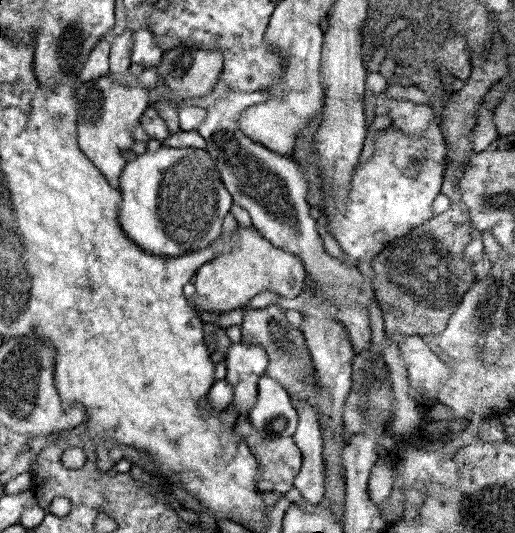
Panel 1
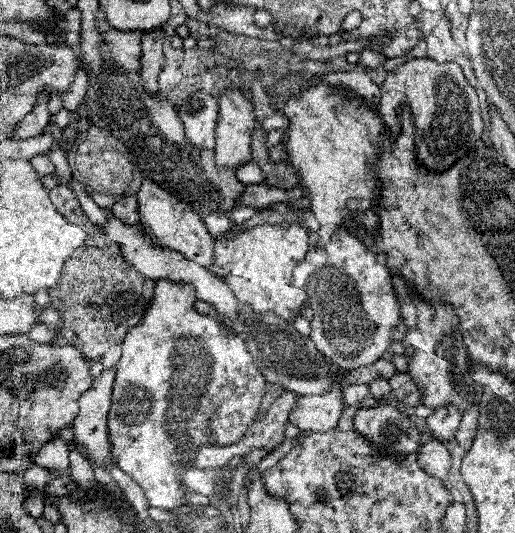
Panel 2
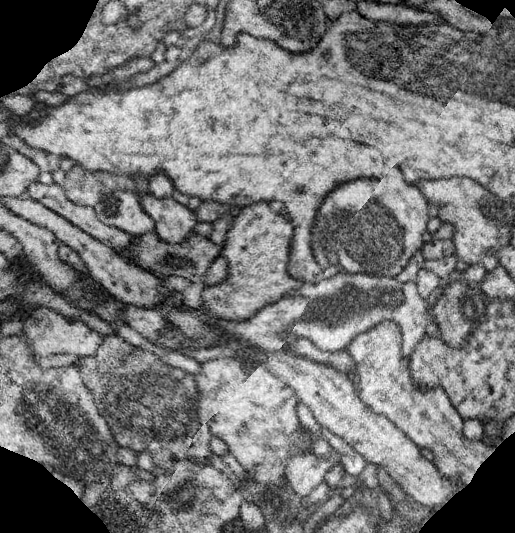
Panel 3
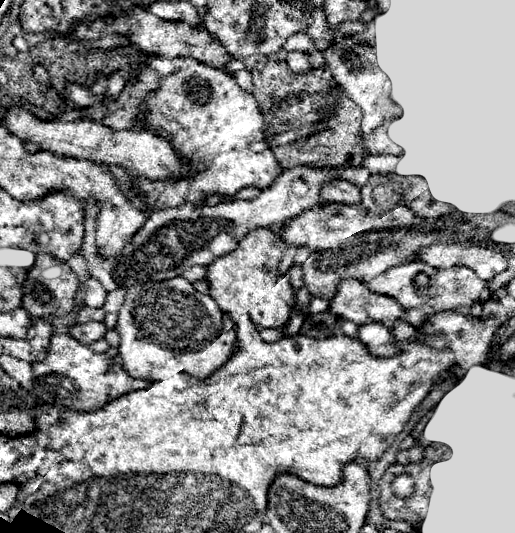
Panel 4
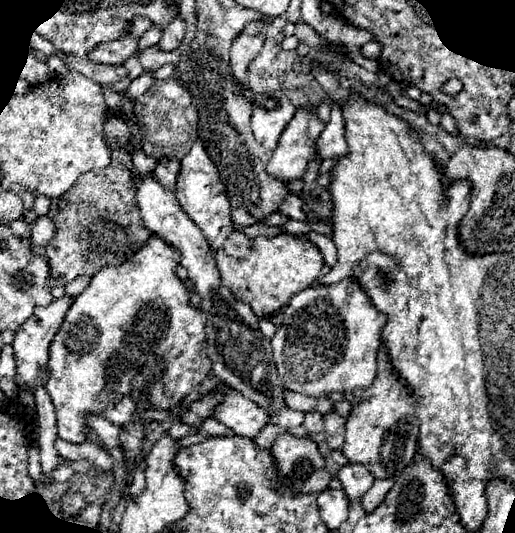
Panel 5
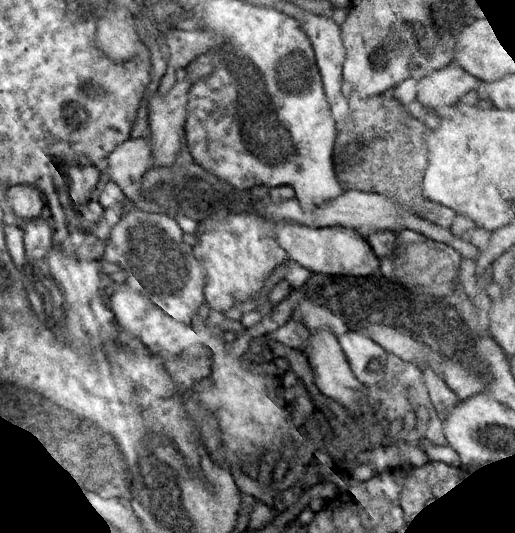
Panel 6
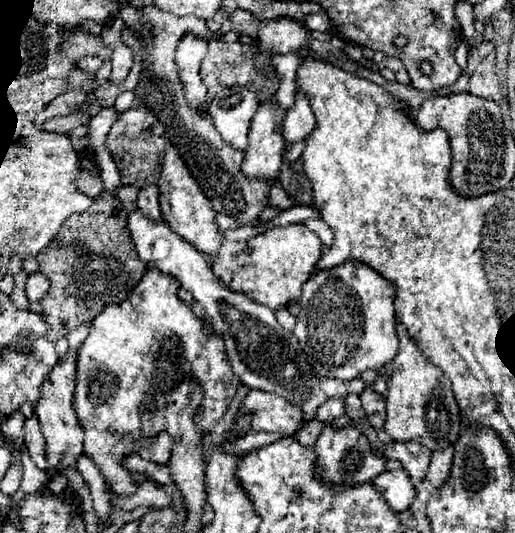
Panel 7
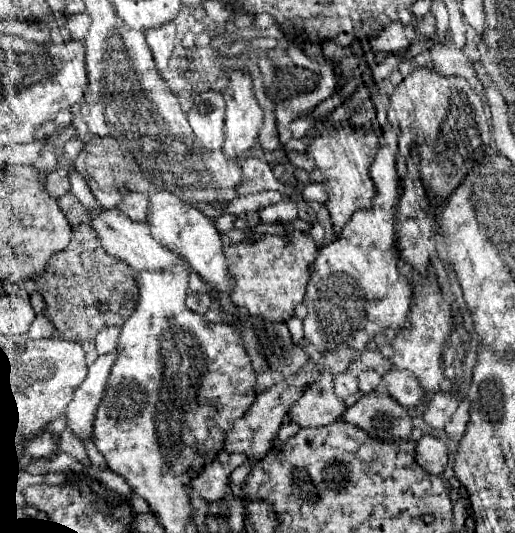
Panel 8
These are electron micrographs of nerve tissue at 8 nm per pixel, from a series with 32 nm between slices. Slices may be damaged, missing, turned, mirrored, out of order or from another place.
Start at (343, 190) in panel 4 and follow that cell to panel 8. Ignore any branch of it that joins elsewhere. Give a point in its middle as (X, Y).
(134, 206)

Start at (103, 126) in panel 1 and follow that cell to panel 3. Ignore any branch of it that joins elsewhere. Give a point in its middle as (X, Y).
(483, 222)

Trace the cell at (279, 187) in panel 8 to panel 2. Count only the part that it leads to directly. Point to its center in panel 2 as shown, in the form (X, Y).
(250, 174)

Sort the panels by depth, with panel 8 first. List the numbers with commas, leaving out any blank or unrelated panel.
8, 6, 2, 5, 7, 4, 1, 3

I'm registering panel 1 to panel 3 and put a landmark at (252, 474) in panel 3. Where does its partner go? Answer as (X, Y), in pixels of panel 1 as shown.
(446, 161)

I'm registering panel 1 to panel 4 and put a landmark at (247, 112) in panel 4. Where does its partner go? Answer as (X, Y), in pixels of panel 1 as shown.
(409, 219)

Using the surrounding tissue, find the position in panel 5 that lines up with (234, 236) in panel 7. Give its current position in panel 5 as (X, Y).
(241, 230)

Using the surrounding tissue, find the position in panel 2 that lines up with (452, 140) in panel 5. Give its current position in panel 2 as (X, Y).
(375, 68)

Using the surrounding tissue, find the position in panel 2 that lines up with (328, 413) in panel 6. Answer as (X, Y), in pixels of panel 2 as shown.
(259, 86)

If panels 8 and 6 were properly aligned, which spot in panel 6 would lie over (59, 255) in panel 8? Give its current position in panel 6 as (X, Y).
(425, 166)

